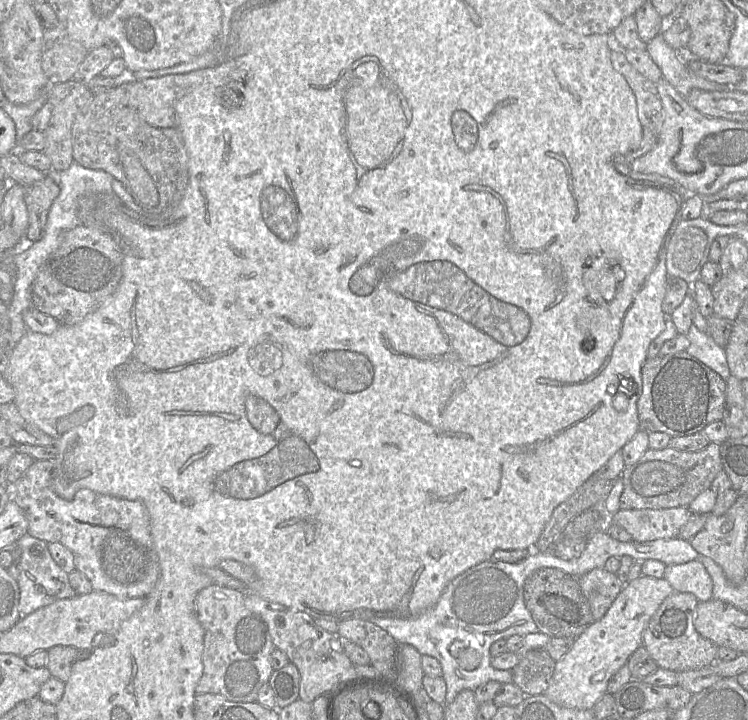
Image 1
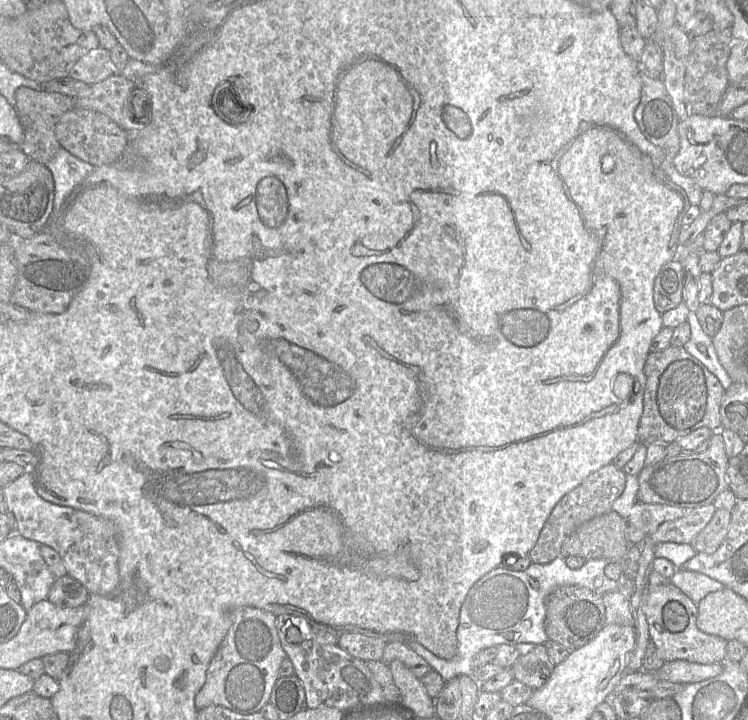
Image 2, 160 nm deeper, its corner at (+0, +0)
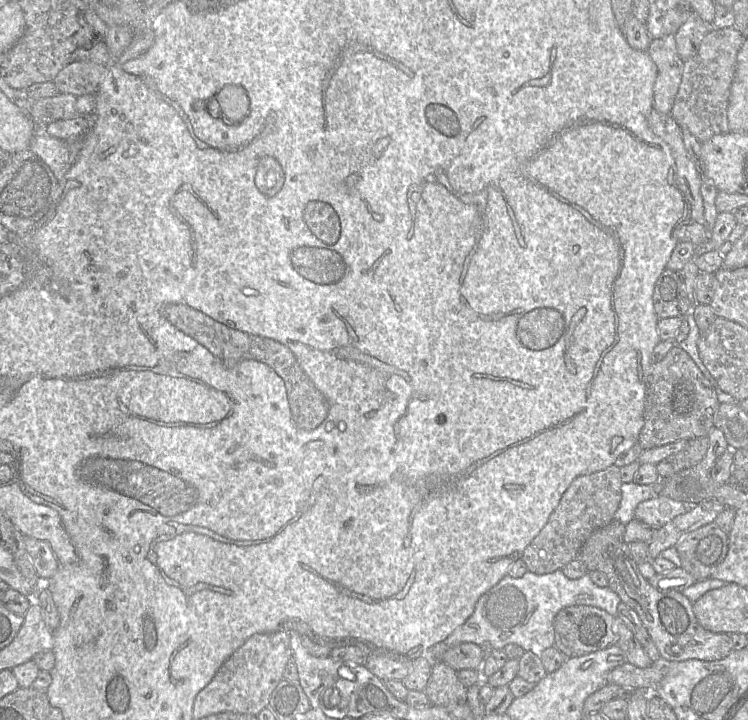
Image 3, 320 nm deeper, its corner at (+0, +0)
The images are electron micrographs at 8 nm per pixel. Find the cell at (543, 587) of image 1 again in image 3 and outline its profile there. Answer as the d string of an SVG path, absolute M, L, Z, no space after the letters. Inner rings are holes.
M589 605L565 607L554 619L554 646L567 658L572 658L617 645L619 637L613 631L613 620L614 616L599 607Z

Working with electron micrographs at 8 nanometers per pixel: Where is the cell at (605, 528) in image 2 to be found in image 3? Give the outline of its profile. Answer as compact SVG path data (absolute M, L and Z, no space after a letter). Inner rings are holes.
M614 519L591 534L577 559L587 566L588 571L600 571L607 575L608 587L638 613L663 659L715 661L727 657L732 651L730 634L714 633L703 628L695 616L693 602L682 592L660 591L653 587L633 559L625 533L626 525Z

